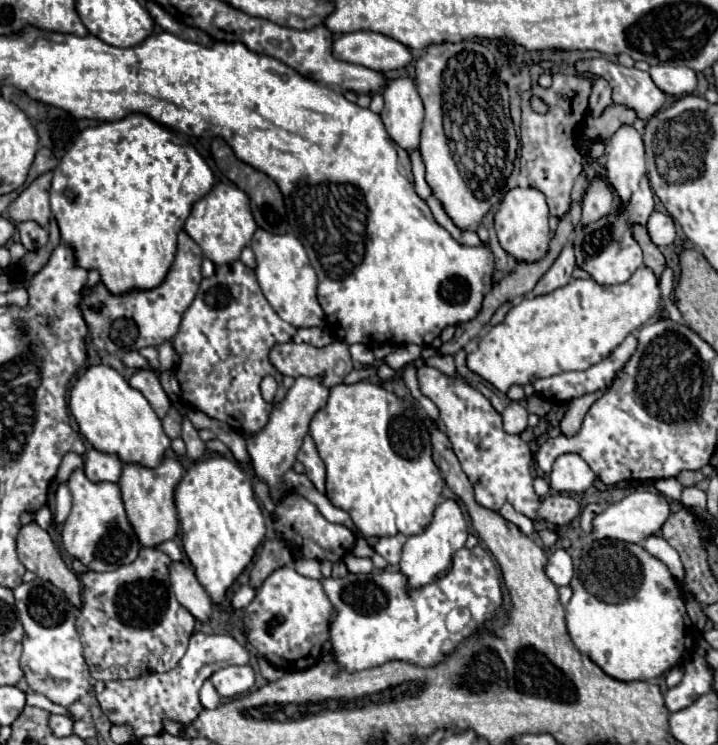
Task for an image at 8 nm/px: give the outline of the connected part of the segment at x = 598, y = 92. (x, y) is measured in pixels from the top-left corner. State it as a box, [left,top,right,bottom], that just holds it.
[587,79,611,117]

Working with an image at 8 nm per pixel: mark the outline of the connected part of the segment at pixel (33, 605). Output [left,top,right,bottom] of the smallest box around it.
[13,579,91,705]

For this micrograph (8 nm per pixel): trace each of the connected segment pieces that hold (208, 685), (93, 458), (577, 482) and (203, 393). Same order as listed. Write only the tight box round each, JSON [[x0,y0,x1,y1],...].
[[201,679,221,709],[83,449,123,483],[549,453,595,493],[171,261,297,437]]

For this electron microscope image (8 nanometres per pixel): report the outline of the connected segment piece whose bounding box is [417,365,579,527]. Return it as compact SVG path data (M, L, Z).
M421 365L417 369L417 381L441 413L445 423L445 433L453 445L453 451L469 477L475 499L479 505L499 511L503 503L511 503L519 513L527 515L531 521L549 521L557 527L569 525L579 515L579 503L571 497L547 497L541 499L533 489L531 463L533 455L529 445L519 435L507 435L501 425L501 415L491 407L489 399L471 387L463 377L449 377L433 367Z

